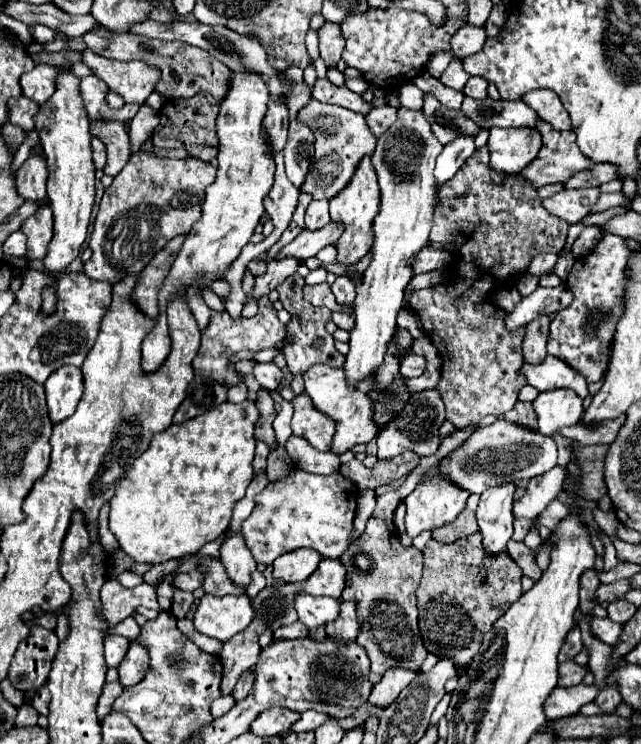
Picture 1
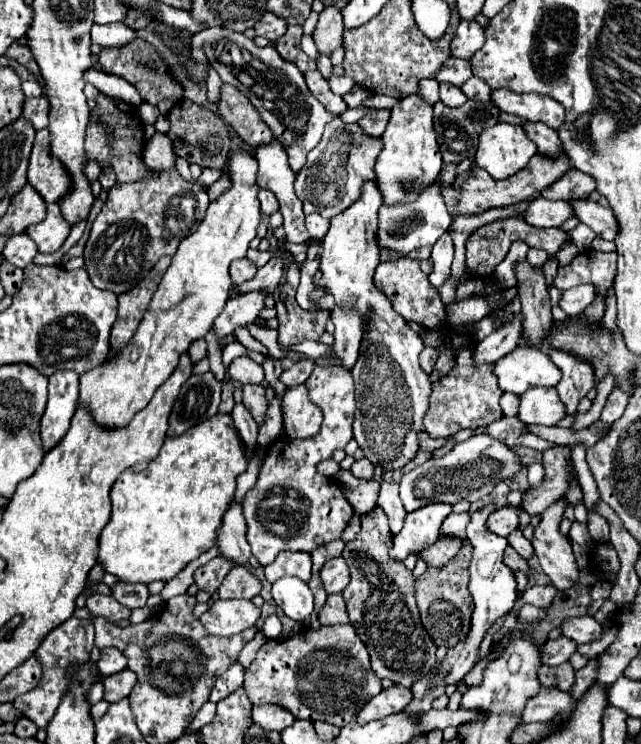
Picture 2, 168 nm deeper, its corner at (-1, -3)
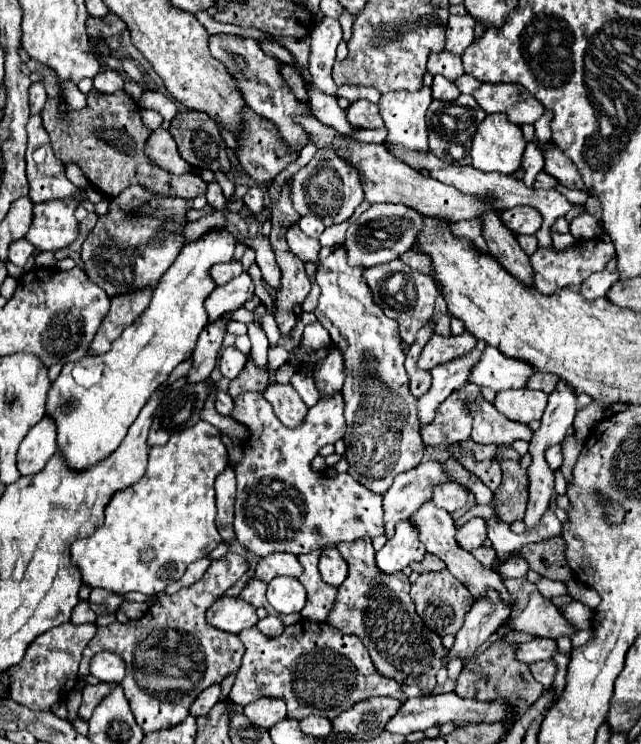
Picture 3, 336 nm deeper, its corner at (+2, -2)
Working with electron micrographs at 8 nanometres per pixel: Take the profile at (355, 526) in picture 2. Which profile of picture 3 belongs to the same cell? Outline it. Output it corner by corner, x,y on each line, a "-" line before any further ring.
327,547
315,549
313,553
305,553
299,557
301,565
305,567
305,573
299,577
299,581
307,589
307,605
301,611
301,617
305,617
307,621
319,621
319,623
323,623
329,617
337,601
337,589
321,581
321,575
317,569
319,557
325,549

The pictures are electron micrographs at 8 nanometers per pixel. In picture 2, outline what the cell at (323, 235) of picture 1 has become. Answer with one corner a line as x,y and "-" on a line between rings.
282,256
270,258
270,262
266,266
258,268
254,278
250,278
248,282
236,286
236,292
246,294
246,292
254,292
254,290
264,290
264,292
272,294
274,288
280,284
282,270
284,270
284,258

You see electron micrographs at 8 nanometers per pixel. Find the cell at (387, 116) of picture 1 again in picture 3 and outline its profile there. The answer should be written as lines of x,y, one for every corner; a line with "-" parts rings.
367,99
351,103
347,109
347,119
357,129
379,129
379,127
383,127
379,107

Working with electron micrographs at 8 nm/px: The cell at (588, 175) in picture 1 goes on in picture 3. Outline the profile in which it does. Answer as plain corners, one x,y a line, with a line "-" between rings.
541,171
537,177
535,177
535,185
533,187
537,187
537,189
559,189
559,187
563,187
555,177
551,177
551,175
547,175
545,171

